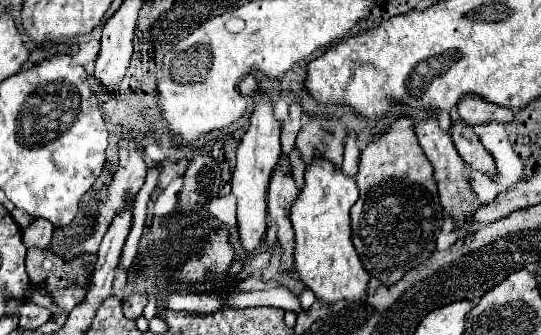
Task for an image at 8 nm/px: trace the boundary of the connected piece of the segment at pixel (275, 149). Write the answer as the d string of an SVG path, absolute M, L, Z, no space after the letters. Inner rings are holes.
M247 76L241 80L239 90L243 96L249 96L255 102L255 110L251 114L251 126L245 132L239 148L237 148L237 162L231 178L231 192L237 198L237 222L239 222L239 238L245 254L253 254L267 232L267 188L271 182L271 174L277 168L281 158L281 144L279 144L279 124L273 118L273 104L267 94L257 92L259 80Z

